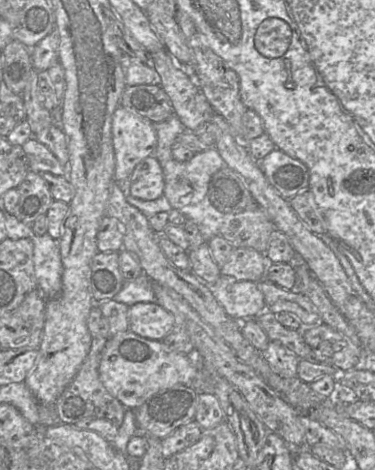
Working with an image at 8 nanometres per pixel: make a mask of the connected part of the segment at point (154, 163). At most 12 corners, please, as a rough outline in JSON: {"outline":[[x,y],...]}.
{"outline":[[154,157],[142,160],[128,181],[141,200],[163,196],[164,175]]}

